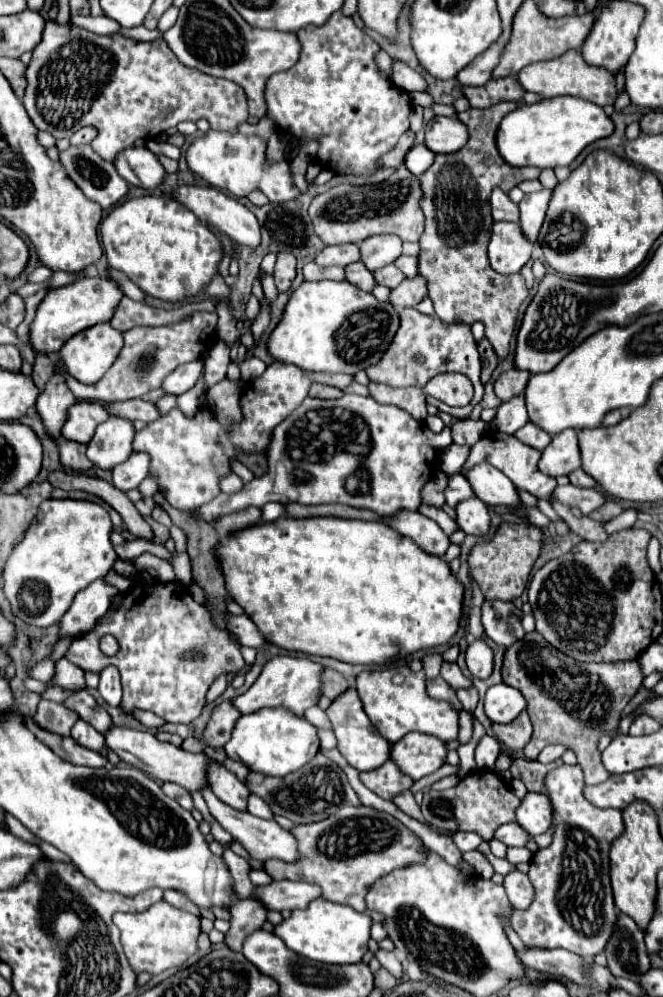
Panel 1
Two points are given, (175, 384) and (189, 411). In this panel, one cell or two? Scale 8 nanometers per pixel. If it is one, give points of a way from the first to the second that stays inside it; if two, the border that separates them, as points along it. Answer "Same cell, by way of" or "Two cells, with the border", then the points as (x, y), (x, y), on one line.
Two cells, with the border (177, 397), (191, 390), (197, 384), (201, 376), (201, 372), (203, 372), (204, 366)

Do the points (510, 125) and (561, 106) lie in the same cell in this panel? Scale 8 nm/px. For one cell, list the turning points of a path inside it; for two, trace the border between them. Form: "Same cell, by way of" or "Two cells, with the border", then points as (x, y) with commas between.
Same cell, by way of (535, 109)

